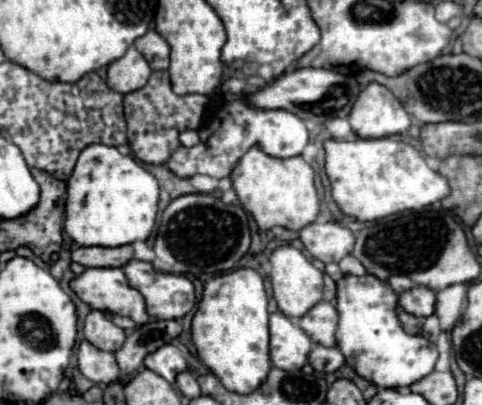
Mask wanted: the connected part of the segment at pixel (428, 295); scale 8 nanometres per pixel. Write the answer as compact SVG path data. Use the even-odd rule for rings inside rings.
M412 287L398 295L398 307L406 313L412 313L414 317L428 317L434 313L436 305L436 293L428 287Z

